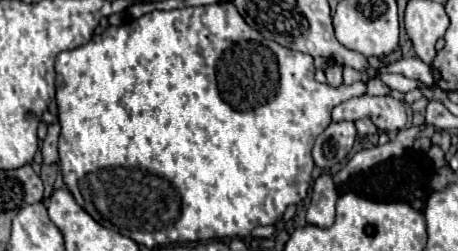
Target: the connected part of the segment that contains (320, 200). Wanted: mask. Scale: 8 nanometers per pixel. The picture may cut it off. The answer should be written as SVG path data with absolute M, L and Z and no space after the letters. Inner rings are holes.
M320 174L314 180L314 188L312 188L312 202L308 206L306 212L306 220L308 224L326 228L334 224L334 204L336 204L338 192L336 192L336 184L332 180L330 174Z

